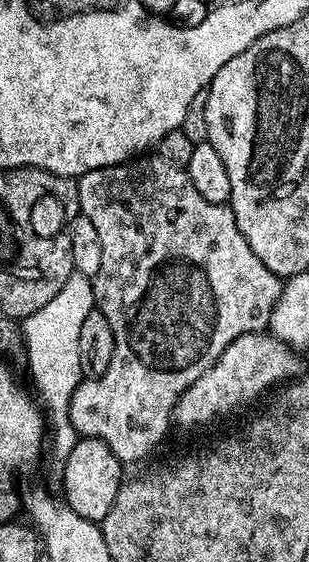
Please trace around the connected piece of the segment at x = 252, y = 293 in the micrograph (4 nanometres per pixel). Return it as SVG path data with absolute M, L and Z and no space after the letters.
M135 157L128 162L118 163L116 167L93 169L89 173L78 176L77 179L79 210L82 215L89 217L89 221L93 221L97 234L101 237L101 269L97 269L97 273L93 276L95 306L101 313L105 313L105 317L109 317L109 325L113 325L115 344L113 345L113 361L109 361L109 369L105 369L101 377L84 378L83 382L77 385L69 401L69 421L73 429L77 429L80 437L105 441L105 445L113 449L113 453L124 465L139 462L142 464L144 462L142 459L166 437L167 430L173 427L175 406L185 393L185 389L189 389L189 385L193 385L197 377L201 377L215 364L217 357L225 353L225 349L233 340L245 333L268 330L267 322L273 313L273 305L277 305L277 297L281 297L281 289L284 285L284 280L269 269L265 269L261 261L257 261L257 253L253 253L249 241L245 241L241 229L237 229L237 221L233 217L230 206L205 201L201 193L193 189L193 181L189 181L184 168L169 165L169 161L158 157L143 158L147 157Z

